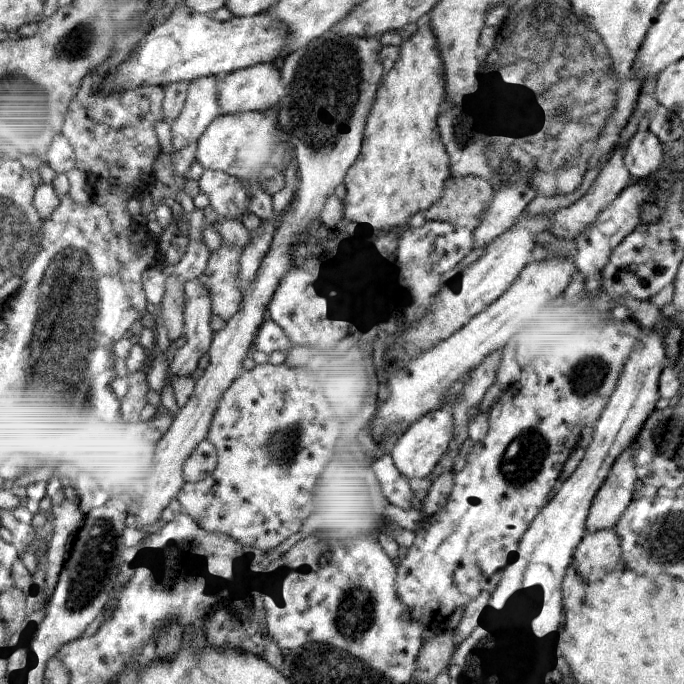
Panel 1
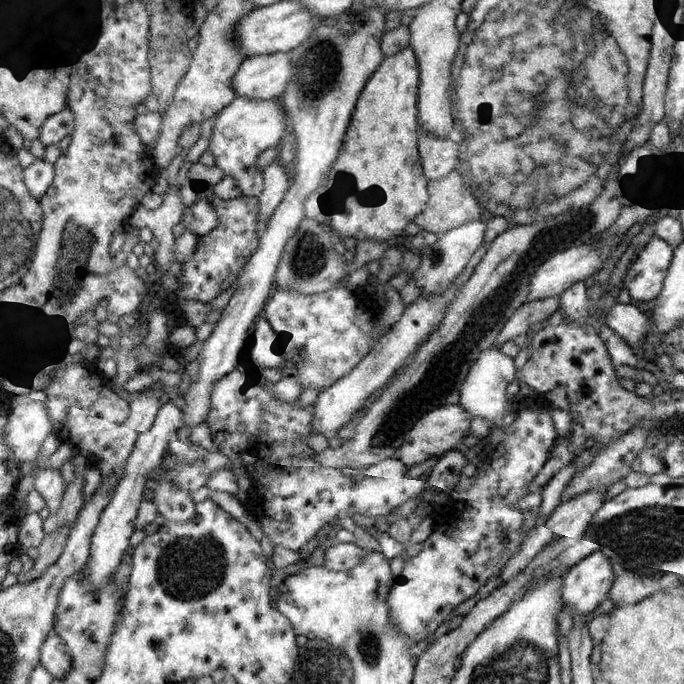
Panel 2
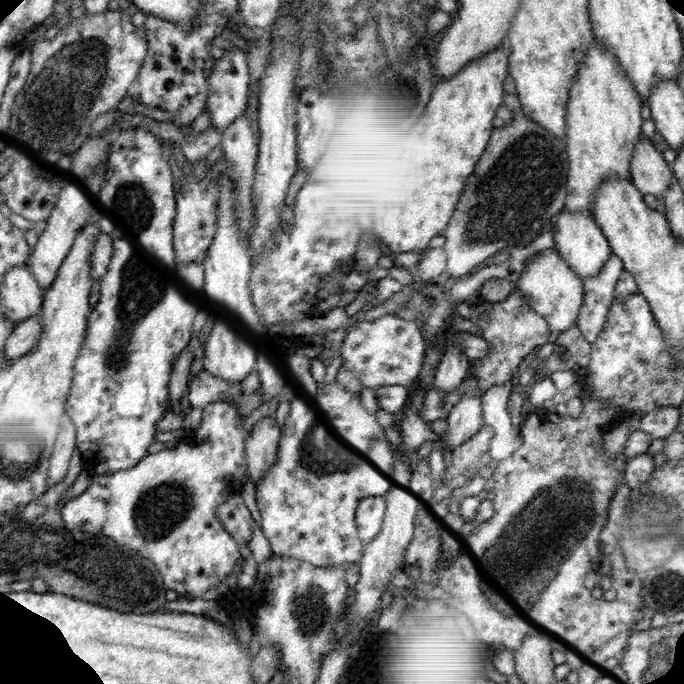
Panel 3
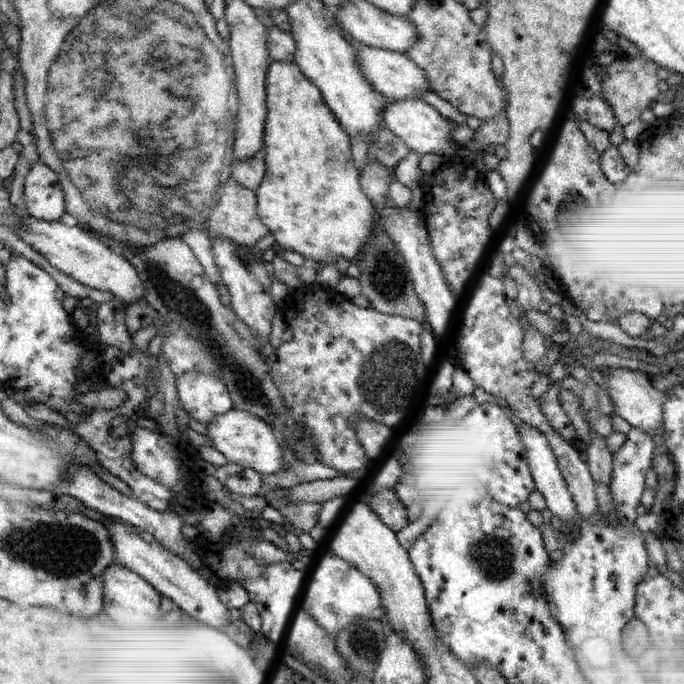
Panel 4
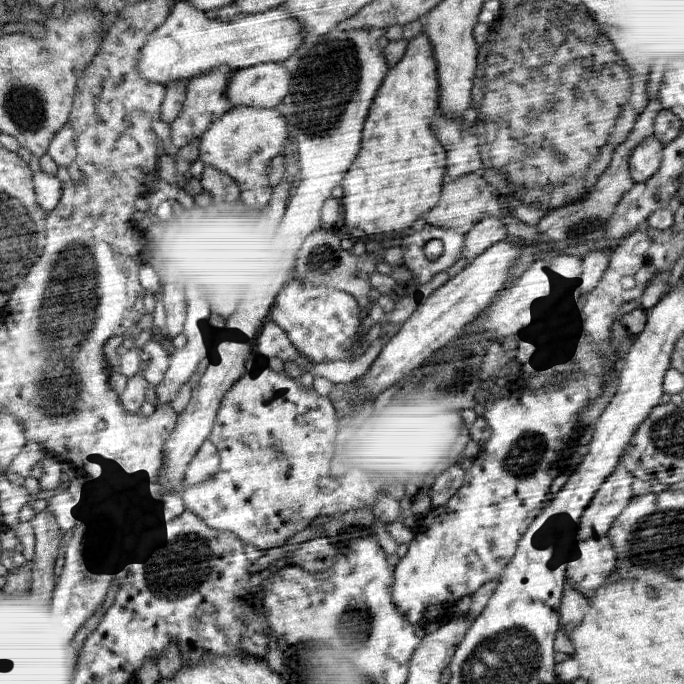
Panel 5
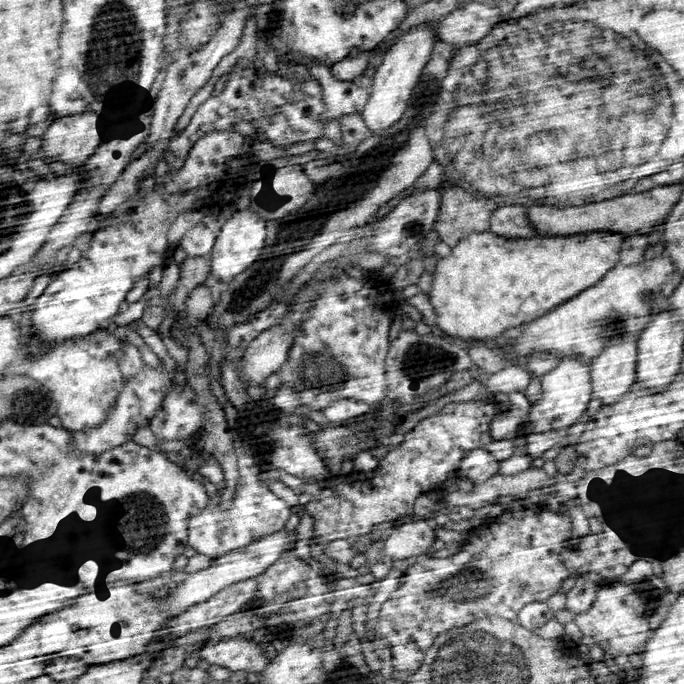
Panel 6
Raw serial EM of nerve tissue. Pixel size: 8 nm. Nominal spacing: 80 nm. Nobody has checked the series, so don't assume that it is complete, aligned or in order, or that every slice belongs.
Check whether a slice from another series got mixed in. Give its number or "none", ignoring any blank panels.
none

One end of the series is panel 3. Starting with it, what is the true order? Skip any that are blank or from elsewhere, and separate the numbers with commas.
3, 1, 5, 2, 6, 4

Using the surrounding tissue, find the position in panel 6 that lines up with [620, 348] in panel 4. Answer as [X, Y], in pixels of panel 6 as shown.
[356, 634]

